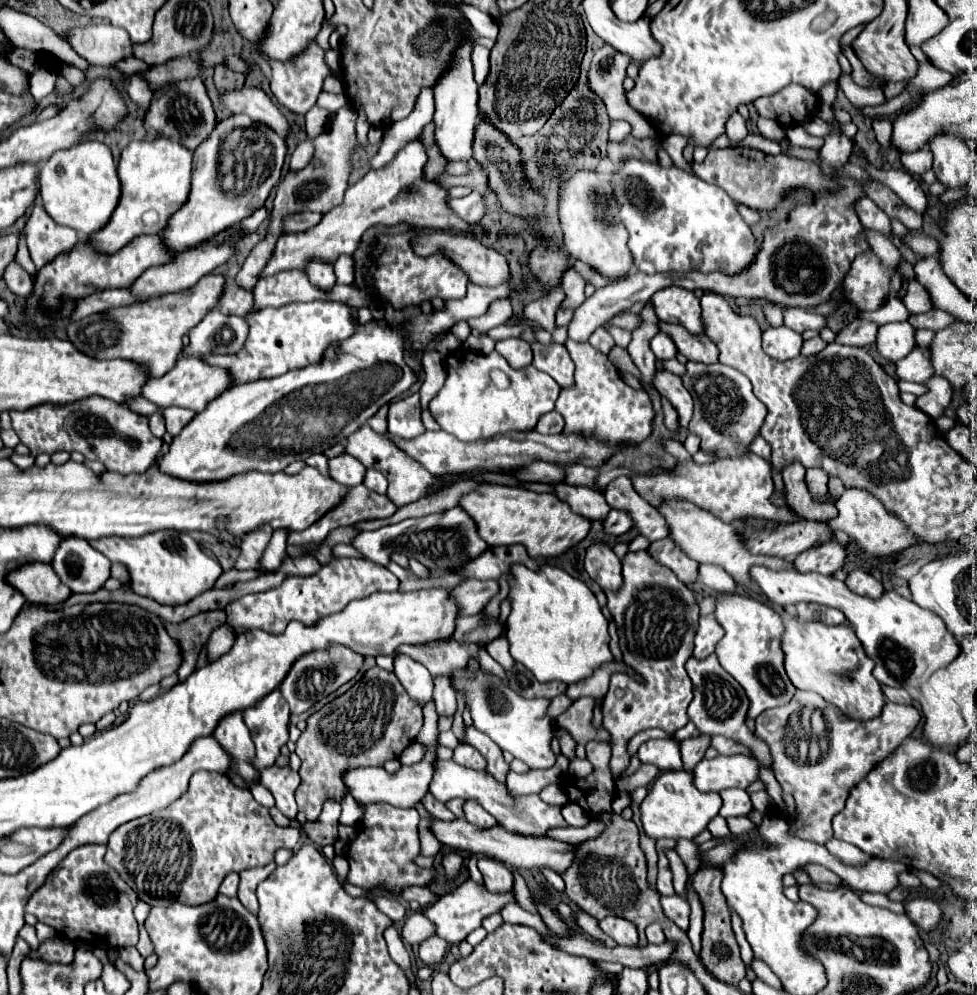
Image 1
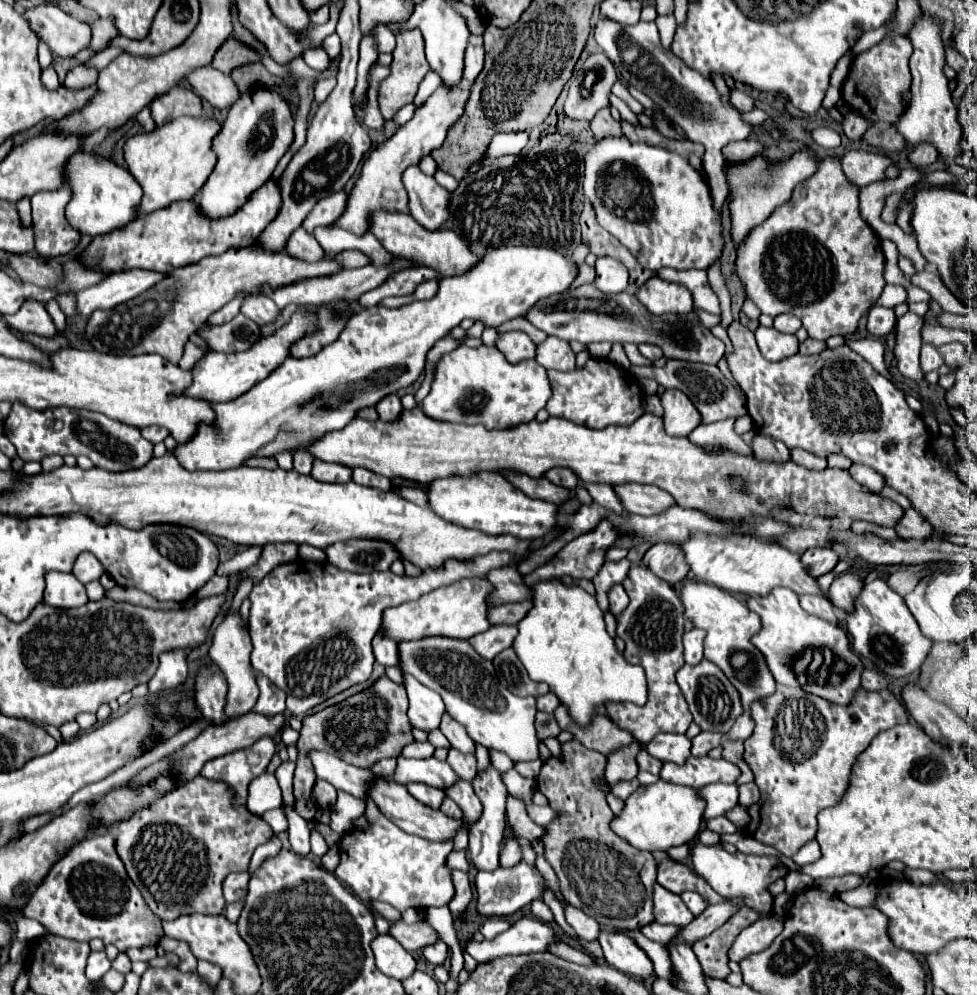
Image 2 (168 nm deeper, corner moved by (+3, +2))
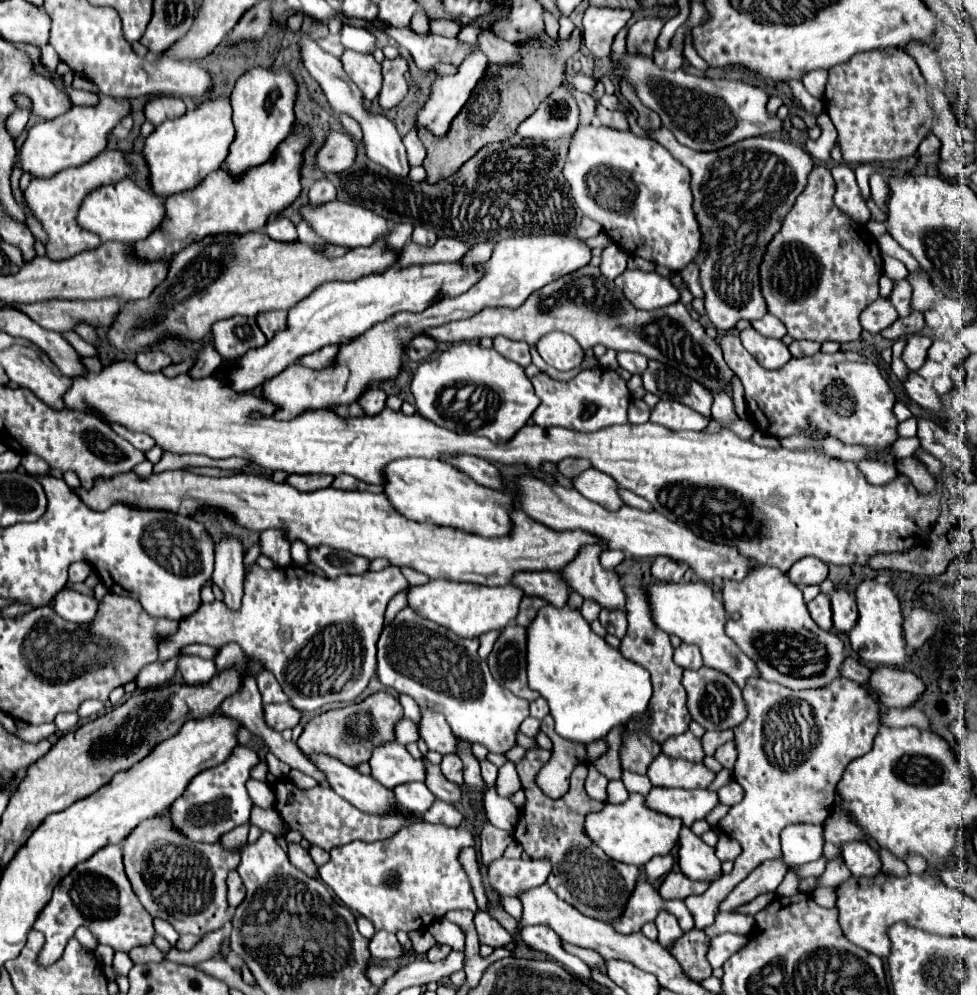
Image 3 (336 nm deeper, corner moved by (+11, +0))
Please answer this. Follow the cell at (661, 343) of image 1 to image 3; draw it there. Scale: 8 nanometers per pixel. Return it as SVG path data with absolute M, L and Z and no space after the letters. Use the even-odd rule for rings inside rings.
M618 352L616 360L620 364L620 368L624 368L630 374L642 374L646 370L648 358L636 354L636 352Z

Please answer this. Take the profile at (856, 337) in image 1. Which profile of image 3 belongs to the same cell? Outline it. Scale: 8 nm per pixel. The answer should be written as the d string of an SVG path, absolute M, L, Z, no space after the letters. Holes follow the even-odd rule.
M878 298L868 308L864 308L864 312L860 314L860 324L864 330L876 334L888 328L890 324L894 324L896 318L898 318L898 312L892 306L892 302L888 298Z

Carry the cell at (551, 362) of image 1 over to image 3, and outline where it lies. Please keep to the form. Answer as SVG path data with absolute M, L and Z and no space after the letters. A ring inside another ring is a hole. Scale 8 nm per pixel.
M552 332L542 336L536 342L536 350L548 366L562 372L578 368L584 360L584 350L580 348L580 344L576 344L576 340L572 340L572 336L564 332Z

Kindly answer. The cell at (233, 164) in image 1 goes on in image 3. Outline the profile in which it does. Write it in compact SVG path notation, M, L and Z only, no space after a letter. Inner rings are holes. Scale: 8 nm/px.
M282 66L280 70L276 70L276 68L252 68L242 78L238 78L238 82L232 90L232 110L234 110L232 120L236 126L236 138L230 146L230 154L224 162L228 172L240 174L240 172L244 172L244 168L264 164L264 160L272 158L272 152L278 148L278 144L284 140L284 136L288 136L288 132L292 132L292 128L294 128L296 96L298 96L298 86L296 86L296 80L286 66Z

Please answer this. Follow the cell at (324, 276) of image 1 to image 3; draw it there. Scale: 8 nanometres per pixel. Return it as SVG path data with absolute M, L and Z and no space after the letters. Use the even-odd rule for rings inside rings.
M276 214L276 216L270 216L264 230L268 232L268 236L272 236L274 240L296 240L296 228L294 224L284 218L282 214Z

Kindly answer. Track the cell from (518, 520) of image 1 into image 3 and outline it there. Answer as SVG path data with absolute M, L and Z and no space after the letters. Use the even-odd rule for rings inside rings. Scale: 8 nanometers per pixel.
M436 458L392 460L384 468L384 494L406 520L468 528L468 532L480 532L484 538L506 536L512 530L508 512L514 510L514 504L508 494L480 486L470 476L456 472L456 468Z

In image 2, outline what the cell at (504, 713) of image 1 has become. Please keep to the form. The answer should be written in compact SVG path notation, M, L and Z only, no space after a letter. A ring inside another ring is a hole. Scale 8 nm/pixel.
M422 638L416 642L400 642L400 668L412 674L418 682L438 692L446 710L468 732L468 736L486 746L508 754L514 762L540 760L534 728L536 698L516 696L492 682L492 662L480 658L466 640L454 638Z

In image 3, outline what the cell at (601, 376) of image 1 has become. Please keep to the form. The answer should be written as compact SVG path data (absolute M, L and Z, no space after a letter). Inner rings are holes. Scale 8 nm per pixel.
M600 366L594 370L582 370L576 378L568 382L554 380L548 374L540 372L532 378L532 382L538 398L542 400L536 412L532 414L532 420L538 426L562 426L576 432L596 432L600 428L628 422L626 414L630 404L630 392L626 388L626 380L614 370Z

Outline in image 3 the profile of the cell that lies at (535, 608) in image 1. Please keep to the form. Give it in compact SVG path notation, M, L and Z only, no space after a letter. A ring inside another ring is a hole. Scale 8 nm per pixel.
M552 604L540 608L532 626L528 626L528 684L540 692L550 706L550 714L556 720L556 732L572 742L590 744L604 738L612 728L624 728L628 720L646 712L652 698L650 676L636 662L626 660L616 648L608 646L604 638L596 636L590 624L578 610L570 606L554 608Z

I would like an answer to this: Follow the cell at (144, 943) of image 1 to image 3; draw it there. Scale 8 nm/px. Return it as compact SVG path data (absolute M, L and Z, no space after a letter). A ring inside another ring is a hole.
M116 952L116 954L114 954L114 960L112 960L112 972L114 972L114 976L116 976L116 978L118 978L118 976L126 976L126 974L130 972L130 968L132 968L132 962L130 962L128 954Z

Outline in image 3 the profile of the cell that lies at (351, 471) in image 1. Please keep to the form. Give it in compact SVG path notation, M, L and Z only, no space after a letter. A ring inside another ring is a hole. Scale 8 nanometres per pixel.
M292 474L292 476L288 476L286 482L292 484L292 488L296 488L298 492L314 492L314 490L322 490L322 488L332 486L332 480L334 480L334 476L324 476L324 474L320 474L320 476Z

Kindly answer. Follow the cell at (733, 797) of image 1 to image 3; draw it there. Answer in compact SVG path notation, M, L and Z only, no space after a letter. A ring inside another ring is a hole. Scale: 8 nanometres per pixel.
M652 788L646 796L646 808L672 818L680 818L686 826L692 826L694 820L706 818L706 814L716 804L718 796L710 790L684 792L680 788Z

